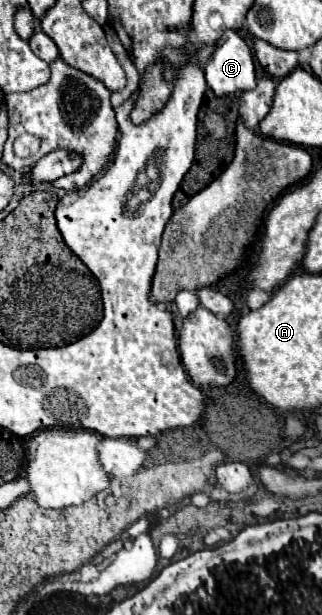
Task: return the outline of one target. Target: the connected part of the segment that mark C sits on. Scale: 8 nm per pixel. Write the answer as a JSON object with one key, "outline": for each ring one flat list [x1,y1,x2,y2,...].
{"outline":[[233,29,221,35,203,73,207,85,219,97,255,87,255,65,251,49]]}

